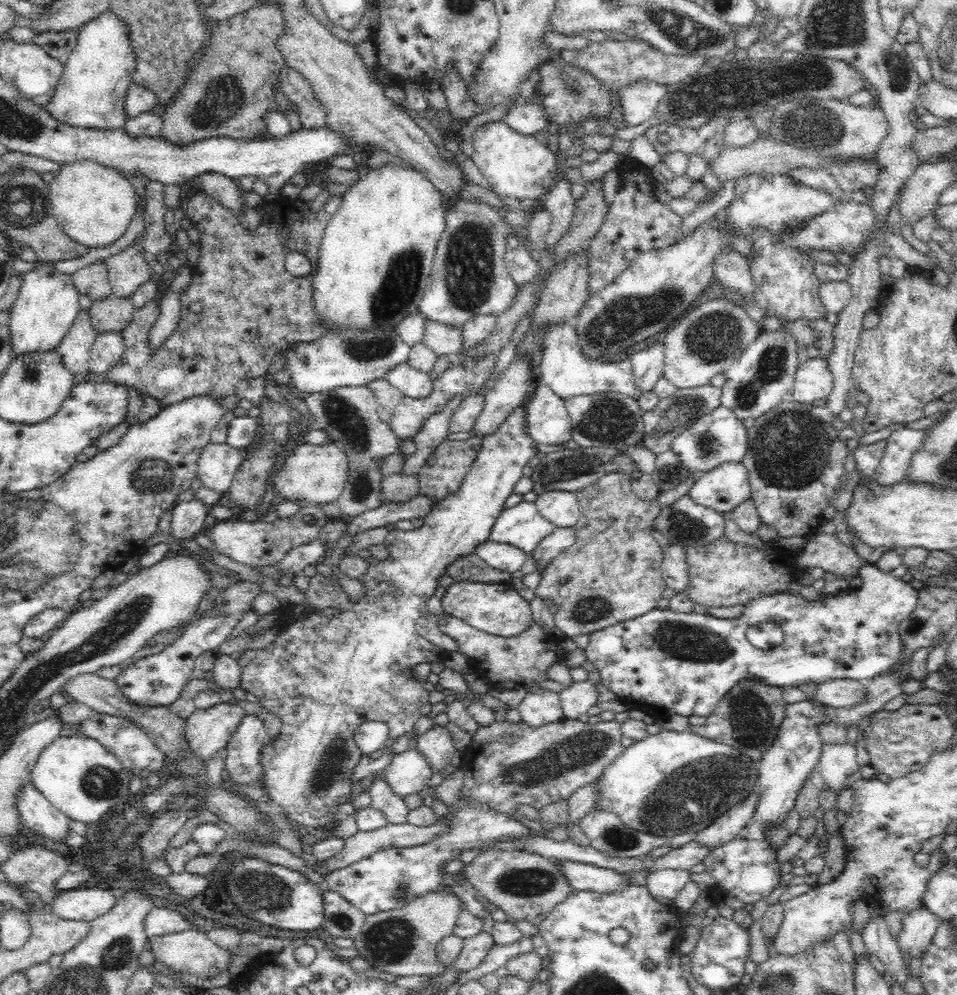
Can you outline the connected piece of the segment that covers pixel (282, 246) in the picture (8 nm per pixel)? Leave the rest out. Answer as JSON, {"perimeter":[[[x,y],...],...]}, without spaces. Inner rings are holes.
{"perimeter":[[[199,192],[193,198],[190,198],[190,200],[188,200],[188,204],[185,204],[186,214],[188,214],[190,222],[197,226],[197,229],[201,234],[198,243],[200,257],[198,257],[197,262],[192,267],[191,282],[188,289],[183,289],[178,292],[181,305],[181,314],[176,329],[171,332],[170,336],[168,336],[162,344],[160,344],[160,346],[150,346],[150,330],[152,330],[152,326],[154,326],[154,324],[156,324],[156,320],[158,320],[160,299],[157,298],[156,300],[150,300],[150,302],[148,302],[145,306],[142,306],[142,308],[136,309],[130,325],[125,330],[121,331],[125,343],[124,354],[122,355],[120,362],[117,362],[114,366],[112,366],[112,368],[110,368],[110,370],[106,370],[106,372],[102,374],[102,378],[104,378],[104,380],[117,382],[118,384],[125,384],[128,388],[134,388],[142,396],[153,397],[159,402],[159,406],[161,408],[165,408],[170,404],[181,402],[182,400],[193,398],[194,396],[212,395],[212,397],[216,399],[221,397],[225,398],[231,396],[235,392],[237,384],[240,380],[244,380],[244,378],[258,378],[259,376],[263,376],[267,372],[267,368],[270,366],[270,363],[276,359],[277,354],[286,348],[286,346],[290,346],[290,344],[298,342],[313,342],[323,338],[329,330],[321,327],[321,322],[319,322],[319,318],[317,318],[317,312],[314,311],[313,308],[313,297],[311,296],[312,278],[316,275],[320,242],[324,234],[324,228],[328,226],[329,220],[339,209],[341,202],[342,196],[332,193],[322,205],[322,208],[315,212],[310,208],[310,201],[304,201],[299,197],[286,197],[281,193],[276,200],[272,200],[272,202],[269,203],[264,201],[255,206],[260,212],[260,221],[256,229],[250,230],[240,223],[238,214],[235,214],[231,208],[226,208],[223,204],[220,204],[208,193]],[[292,252],[299,252],[308,258],[312,264],[312,271],[310,274],[304,275],[303,277],[297,277],[290,274],[288,270],[286,270],[285,258],[287,254]]]}

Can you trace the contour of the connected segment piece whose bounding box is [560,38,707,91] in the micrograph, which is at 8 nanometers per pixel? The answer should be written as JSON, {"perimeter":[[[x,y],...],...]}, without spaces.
{"perimeter":[[[635,38],[633,40],[616,41],[605,39],[601,42],[589,41],[584,49],[566,48],[560,50],[560,58],[574,67],[589,70],[603,85],[610,90],[627,87],[636,81],[652,81],[662,85],[676,84],[687,76],[696,74],[705,65],[706,58],[700,56],[674,56],[663,54],[648,41]]]}

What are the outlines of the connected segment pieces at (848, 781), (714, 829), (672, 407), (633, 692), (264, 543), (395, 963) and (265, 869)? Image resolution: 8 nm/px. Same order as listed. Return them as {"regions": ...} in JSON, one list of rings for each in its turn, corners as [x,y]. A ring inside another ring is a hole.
{"regions":[[[[848,742],[830,745],[822,743],[817,767],[825,784],[834,794],[844,786],[852,785],[863,778],[859,774],[861,767],[856,762],[856,755],[856,746]]],[[[760,794],[748,796],[746,800],[730,808],[710,826],[694,833],[692,841],[712,850],[732,840],[752,821],[759,796]]],[[[708,383],[697,388],[678,389],[675,394],[662,398],[653,410],[644,411],[642,414],[642,422],[644,423],[642,445],[646,449],[650,449],[654,455],[667,451],[671,448],[671,442],[694,421],[721,406],[720,396],[721,389]]],[[[875,564],[864,566],[864,568],[859,570],[859,576],[862,580],[860,588],[847,588],[843,592],[834,595],[833,598],[827,598],[822,595],[819,600],[810,602],[800,597],[800,595],[790,595],[786,590],[777,595],[768,595],[751,600],[750,603],[743,606],[743,611],[740,616],[731,619],[716,618],[709,613],[700,614],[695,611],[692,611],[691,613],[676,613],[670,609],[661,610],[656,607],[654,610],[648,611],[642,616],[612,624],[612,626],[606,628],[600,628],[600,630],[596,630],[596,632],[591,632],[589,634],[589,643],[586,645],[586,648],[583,648],[583,651],[586,660],[590,661],[599,672],[600,682],[606,686],[608,690],[611,690],[616,694],[616,699],[625,702],[631,708],[644,710],[644,708],[652,706],[652,708],[661,709],[665,711],[665,716],[670,716],[672,714],[681,714],[688,717],[690,715],[708,716],[708,714],[716,708],[718,700],[736,684],[736,680],[742,680],[742,678],[759,678],[762,682],[765,682],[770,686],[778,686],[782,689],[787,686],[798,686],[808,682],[821,683],[834,679],[854,679],[867,683],[875,676],[886,673],[894,667],[897,667],[899,662],[903,659],[903,640],[899,633],[899,624],[905,618],[908,618],[910,612],[914,610],[918,600],[918,591],[909,583],[903,582],[898,577],[884,573],[884,571],[881,571]],[[761,622],[773,622],[774,624],[780,625],[780,628],[784,633],[784,642],[774,648],[770,648],[770,650],[760,650],[759,648],[752,646],[752,643],[747,639],[746,631],[751,626],[760,624]]],[[[306,503],[302,504],[295,514],[285,518],[279,517],[272,522],[262,520],[243,522],[239,518],[219,520],[214,525],[206,528],[206,536],[214,543],[214,549],[224,554],[224,556],[228,556],[236,562],[259,568],[264,565],[276,565],[286,556],[289,550],[300,545],[316,542],[319,539],[320,530],[330,522],[328,519],[329,517],[321,507]],[[306,514],[312,514],[318,522],[314,525],[304,523],[302,516],[306,516]]],[[[450,887],[425,893],[408,900],[400,908],[365,915],[362,930],[354,938],[354,947],[360,952],[360,957],[382,972],[400,977],[420,974],[439,977],[448,966],[439,961],[436,947],[445,936],[454,934],[462,909],[464,901]]],[[[242,858],[231,862],[229,872],[224,874],[226,890],[240,913],[286,930],[314,930],[324,922],[323,898],[320,886],[303,873],[272,864],[264,860]]]]}

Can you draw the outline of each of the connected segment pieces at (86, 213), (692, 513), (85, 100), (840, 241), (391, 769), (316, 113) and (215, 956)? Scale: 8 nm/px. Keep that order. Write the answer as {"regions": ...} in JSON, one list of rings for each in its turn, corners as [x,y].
{"regions":[[[[76,160],[70,164],[61,164],[60,170],[54,172],[54,178],[48,185],[48,200],[52,201],[52,208],[57,223],[72,240],[88,246],[108,246],[125,234],[126,227],[130,224],[136,213],[137,204],[135,190],[131,179],[117,168],[104,166],[95,160]]],[[[688,493],[680,496],[671,505],[661,506],[660,514],[652,522],[652,530],[666,537],[671,545],[684,547],[704,547],[714,543],[724,535],[723,513],[698,504]]],[[[111,10],[86,21],[78,29],[76,46],[63,66],[54,96],[45,106],[48,112],[56,120],[72,126],[104,130],[123,128],[127,119],[124,100],[137,66],[128,25]]],[[[848,201],[836,203],[830,210],[811,218],[807,225],[797,231],[784,231],[774,235],[770,231],[756,229],[753,232],[754,257],[750,262],[750,273],[756,283],[756,303],[767,316],[796,320],[825,319],[828,311],[819,296],[821,283],[814,274],[815,262],[805,256],[806,248],[826,250],[838,256],[856,253],[865,235],[874,228],[876,213],[870,204]]],[[[412,747],[394,756],[394,760],[385,768],[384,773],[384,780],[392,791],[404,798],[430,788],[430,780],[435,770],[420,750]]],[[[284,67],[279,74],[279,84],[286,98],[298,113],[304,128],[320,128],[326,124],[327,112],[316,98],[311,82],[295,68]]],[[[198,929],[152,936],[152,938],[147,938],[146,943],[148,943],[148,950],[150,950],[150,954],[152,953],[154,962],[162,962],[174,972],[210,978],[210,976],[216,976],[218,972],[226,970],[228,962],[230,962],[230,952],[214,944],[207,937],[206,931]]]]}

